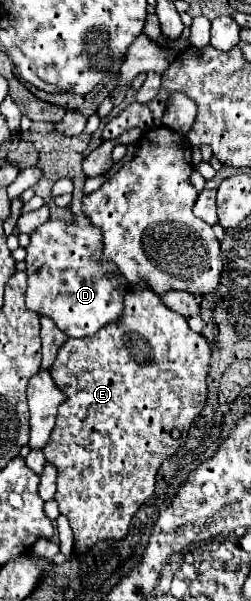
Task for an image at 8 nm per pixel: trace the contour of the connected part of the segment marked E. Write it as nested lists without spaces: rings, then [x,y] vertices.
[[[143,291],[143,293],[125,293],[125,311],[121,315],[121,319],[107,323],[101,331],[97,331],[97,335],[91,335],[89,339],[67,339],[67,343],[61,347],[61,351],[57,353],[57,359],[51,367],[53,379],[55,383],[67,393],[67,401],[59,407],[57,413],[57,423],[51,431],[51,439],[49,443],[43,447],[45,459],[49,463],[55,463],[59,469],[57,475],[57,493],[55,499],[59,503],[59,511],[69,519],[69,525],[73,529],[75,535],[75,553],[83,553],[87,549],[91,549],[95,543],[99,541],[107,541],[107,539],[123,539],[127,535],[131,517],[137,513],[137,509],[141,507],[141,503],[153,493],[155,489],[155,475],[157,469],[161,467],[161,463],[165,459],[169,459],[177,447],[183,443],[189,427],[195,423],[197,415],[201,413],[203,405],[205,405],[205,395],[207,395],[207,369],[209,369],[209,357],[211,357],[211,349],[207,339],[201,333],[195,333],[189,329],[187,319],[183,315],[177,315],[173,311],[169,311],[157,293],[153,291]]]

